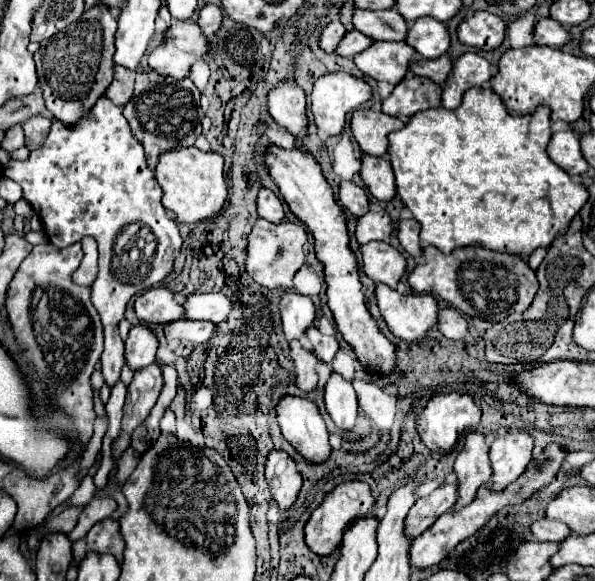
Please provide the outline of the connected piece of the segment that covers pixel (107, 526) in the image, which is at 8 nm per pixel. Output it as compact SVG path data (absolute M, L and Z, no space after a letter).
M104 518L100 522L96 522L86 538L74 542L74 558L76 558L76 562L80 562L84 558L84 554L90 552L90 550L112 554L112 556L118 558L118 562L122 560L124 542L122 542L120 528L118 528L116 520Z

